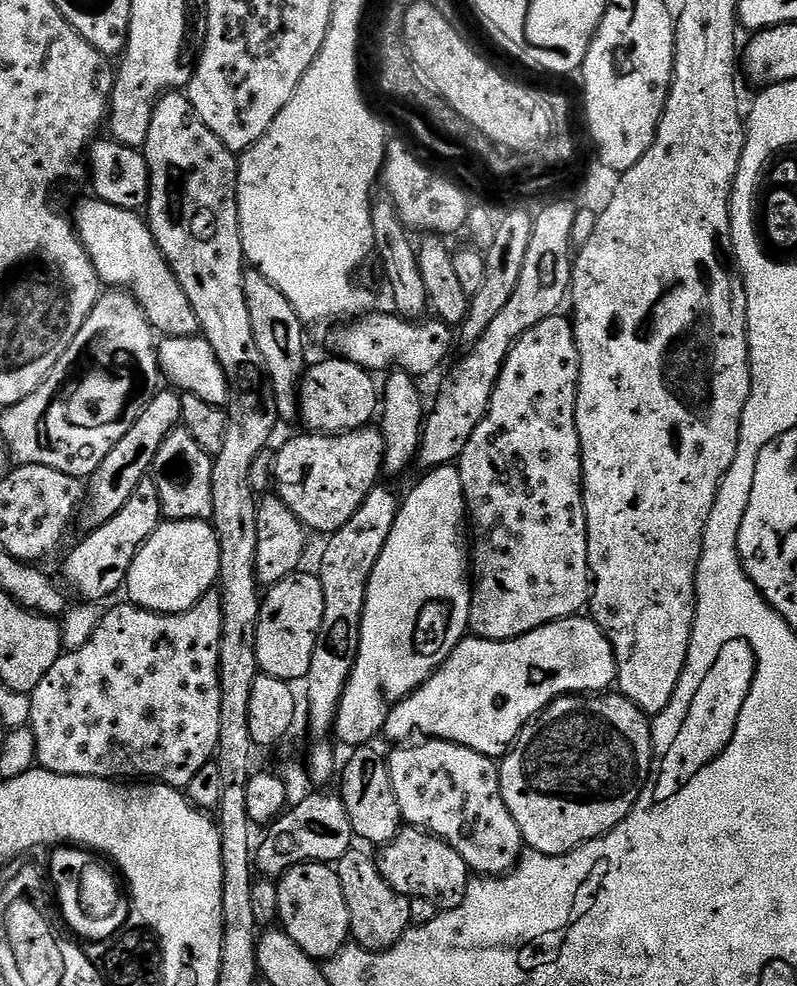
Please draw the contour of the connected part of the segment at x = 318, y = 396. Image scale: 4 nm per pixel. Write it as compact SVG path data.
M331 358L305 371L298 393L298 420L312 434L356 432L369 427L378 416L378 384L373 373L349 360Z

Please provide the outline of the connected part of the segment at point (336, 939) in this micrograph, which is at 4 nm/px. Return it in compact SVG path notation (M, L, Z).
M306 863L294 865L276 884L278 890L279 923L310 958L327 962L349 943L352 927L350 910L338 882L338 874L331 863Z

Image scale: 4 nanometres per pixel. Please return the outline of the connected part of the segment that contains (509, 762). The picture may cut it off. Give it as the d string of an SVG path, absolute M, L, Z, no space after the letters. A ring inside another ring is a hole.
M573 694L555 700L527 724L498 767L506 810L518 822L525 845L547 856L565 856L578 845L614 830L630 814L652 774L653 763L652 720L648 713L619 694Z

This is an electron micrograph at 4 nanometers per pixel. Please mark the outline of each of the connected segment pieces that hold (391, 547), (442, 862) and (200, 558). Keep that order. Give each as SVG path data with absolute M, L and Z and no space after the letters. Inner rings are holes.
M441 466L425 471L420 484L412 488L408 497L403 497L402 503L397 507L394 518L394 530L390 530L390 538L386 538L386 546L382 546L382 554L378 554L378 563L374 565L374 574L370 574L370 582L366 590L366 602L362 610L362 630L358 642L358 658L354 662L354 670L346 682L346 690L340 699L340 708L336 712L336 723L334 725L334 736L341 745L352 744L351 746L364 746L377 735L384 731L384 723L387 722L392 708L401 704L414 690L418 690L431 676L450 658L450 654L460 645L469 631L468 615L472 605L472 585L470 583L470 556L466 551L466 505L464 502L464 491L462 490L462 478L460 469L456 466Z
M401 827L400 833L383 845L384 857L379 857L380 873L398 890L398 894L409 898L430 898L437 909L457 908L466 898L470 869L467 862L449 846L445 840L423 828Z
M164 520L146 538L138 550L128 571L126 581L127 599L148 612L160 612L163 616L190 610L208 592L217 587L220 578L220 559L218 558L218 534L206 520Z

